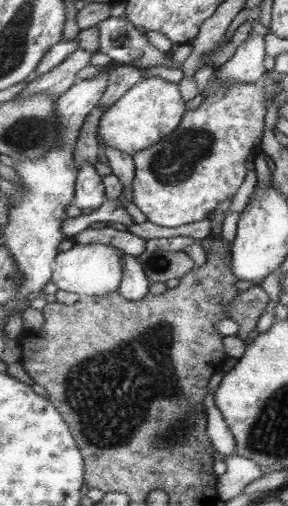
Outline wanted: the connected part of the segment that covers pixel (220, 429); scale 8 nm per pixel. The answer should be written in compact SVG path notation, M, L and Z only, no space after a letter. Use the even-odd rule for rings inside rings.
M205 389L204 406L207 410L207 436L212 441L213 448L216 449L221 455L233 455L235 454L235 440L233 440L233 434L225 425L225 420L221 416L221 412L214 404L214 397L211 395L209 389Z

